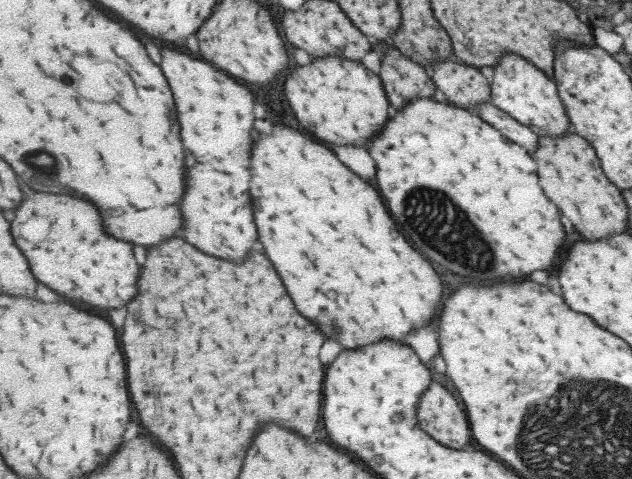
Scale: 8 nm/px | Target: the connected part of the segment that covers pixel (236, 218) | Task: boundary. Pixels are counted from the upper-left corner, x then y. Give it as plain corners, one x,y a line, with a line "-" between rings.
186,149
186,193
180,201
182,215
186,219
184,225
184,237
188,241
194,241
205,253
215,257
222,257
227,261
244,261
248,257
248,251
256,247
258,231
254,221
252,201
242,195
236,197
232,191
224,189
220,183
220,163
204,163
198,161
198,157
192,155
190,149

